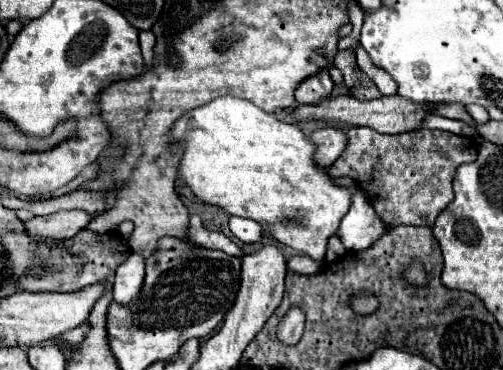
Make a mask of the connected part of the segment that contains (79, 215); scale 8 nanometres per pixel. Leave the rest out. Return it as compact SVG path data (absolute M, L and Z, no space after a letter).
M61 210L49 216L35 216L25 222L25 232L35 240L67 240L73 238L79 230L87 228L91 216L81 210Z

